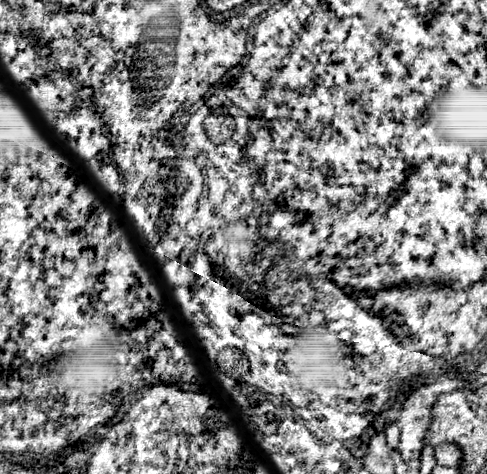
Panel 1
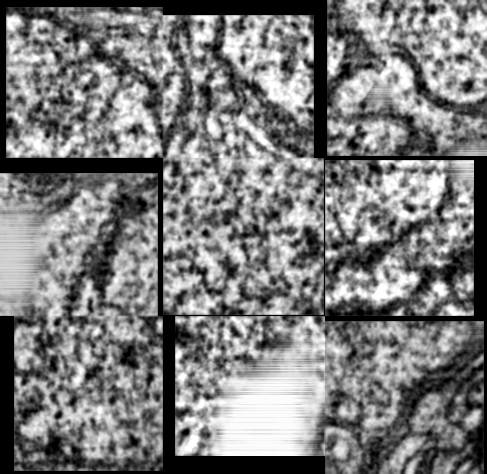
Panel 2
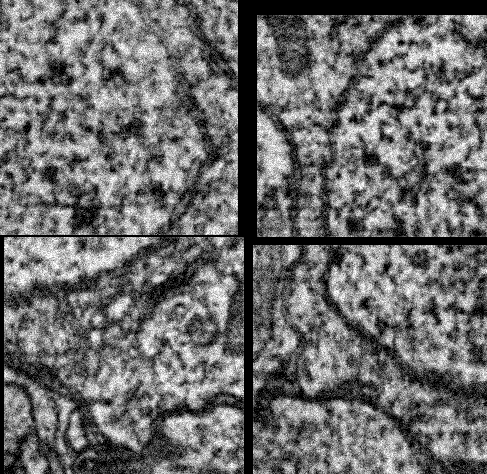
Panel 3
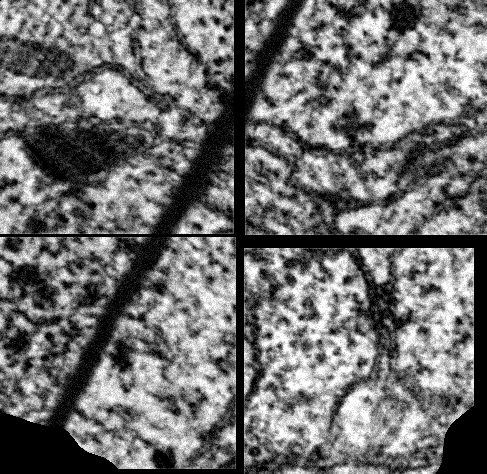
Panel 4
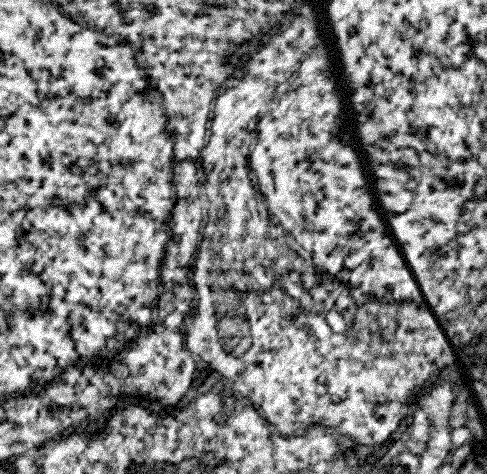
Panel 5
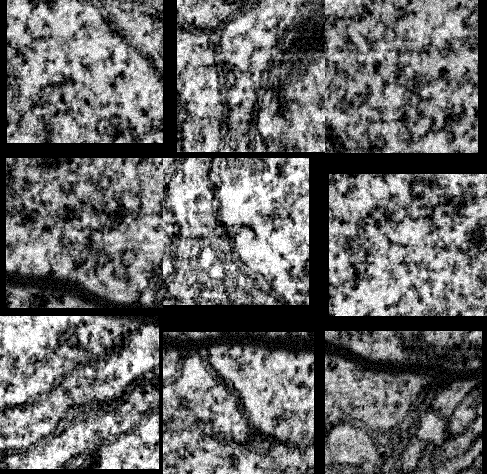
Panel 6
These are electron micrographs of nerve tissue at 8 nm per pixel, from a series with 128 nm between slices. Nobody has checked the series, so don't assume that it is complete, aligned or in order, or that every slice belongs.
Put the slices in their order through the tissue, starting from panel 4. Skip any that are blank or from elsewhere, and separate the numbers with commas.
4, 6, 2, 5, 3, 1

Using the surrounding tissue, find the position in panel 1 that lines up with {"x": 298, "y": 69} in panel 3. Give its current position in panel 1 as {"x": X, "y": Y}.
{"x": 153, "y": 71}

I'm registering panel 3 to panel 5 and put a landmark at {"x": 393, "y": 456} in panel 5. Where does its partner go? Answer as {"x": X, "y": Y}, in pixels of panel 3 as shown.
{"x": 86, "y": 448}

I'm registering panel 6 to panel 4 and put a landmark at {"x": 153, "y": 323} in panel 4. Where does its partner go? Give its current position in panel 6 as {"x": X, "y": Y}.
{"x": 398, "y": 266}

